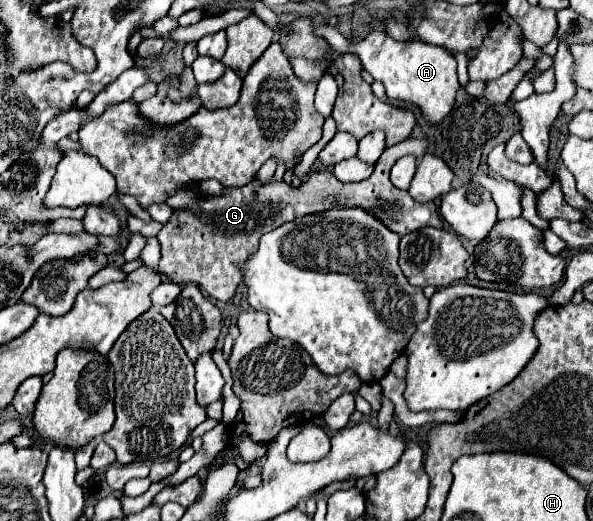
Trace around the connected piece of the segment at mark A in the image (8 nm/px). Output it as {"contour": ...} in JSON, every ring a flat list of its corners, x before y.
{"contour":[[372,29,364,41,354,45,352,53,360,57,364,69,376,81,384,83,388,99,402,99,416,105,430,125,442,123,452,111,460,83,456,59,448,49,424,41,394,41,382,29]]}

